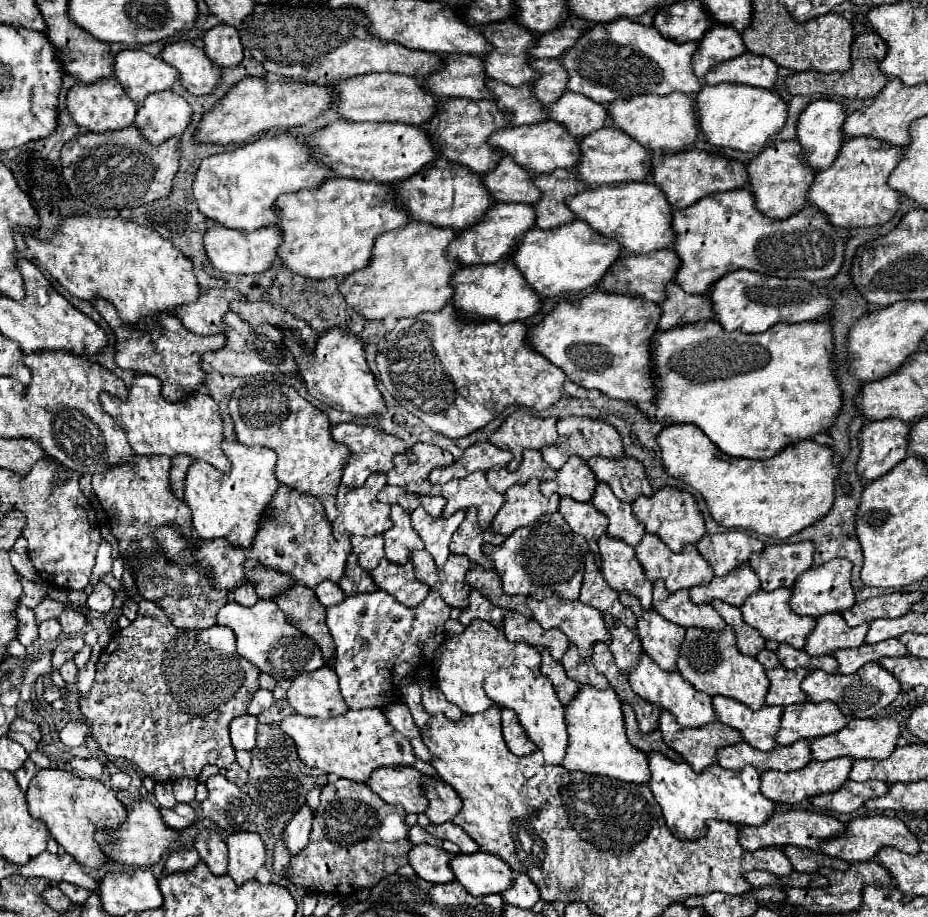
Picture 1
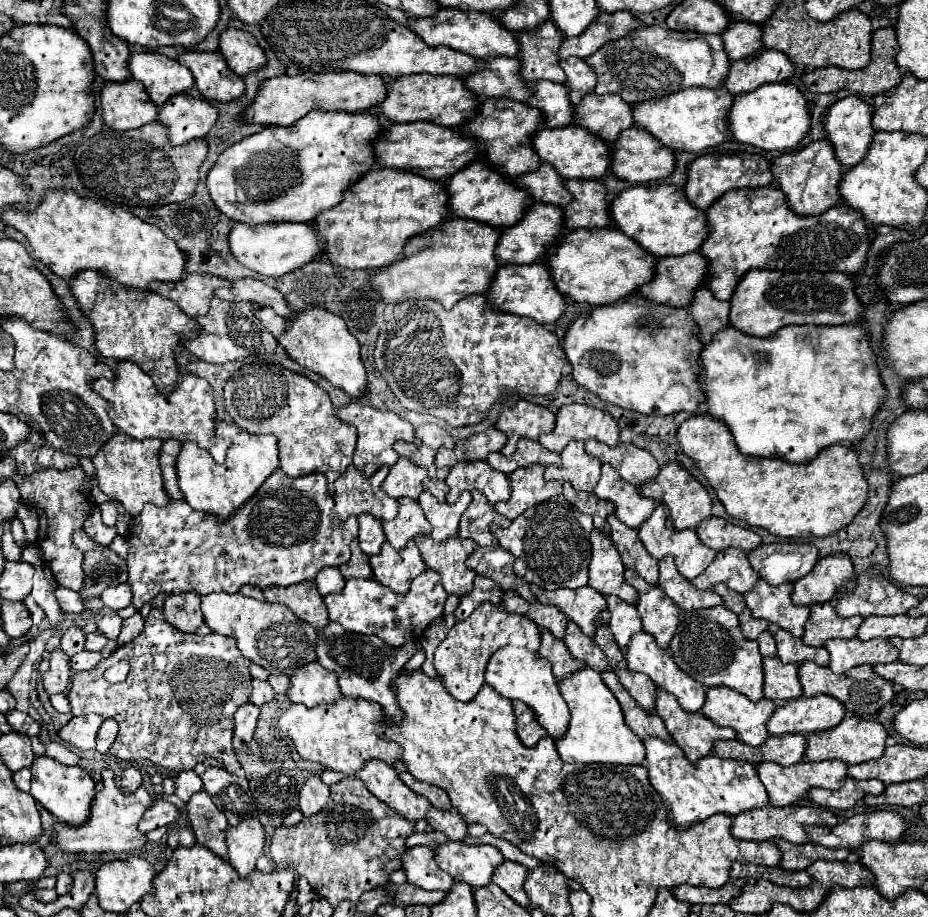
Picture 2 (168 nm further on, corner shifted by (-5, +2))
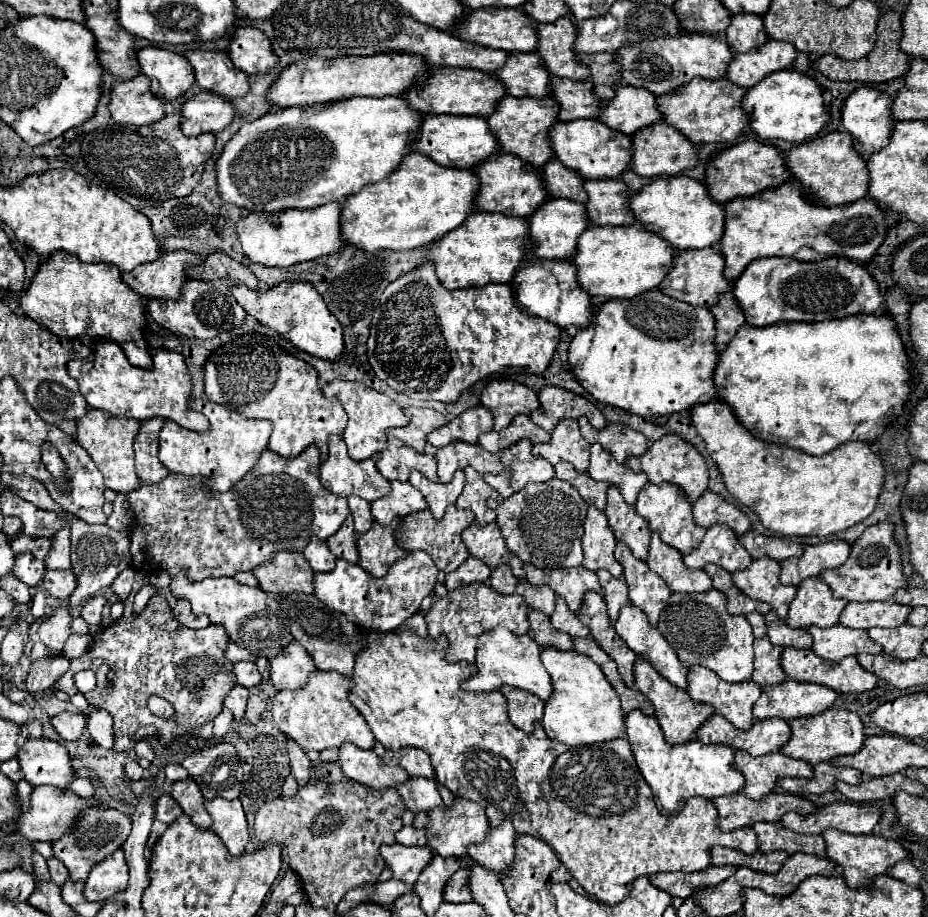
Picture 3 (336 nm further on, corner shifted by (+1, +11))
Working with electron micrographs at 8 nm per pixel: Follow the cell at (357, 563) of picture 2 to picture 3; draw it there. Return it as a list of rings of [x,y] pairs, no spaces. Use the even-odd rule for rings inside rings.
[[[349,516],[343,526],[339,528],[337,534],[333,534],[329,540],[327,540],[327,546],[329,550],[337,556],[337,558],[343,558],[347,562],[357,562],[359,560],[359,552],[357,552],[357,536],[355,536],[355,530],[353,530],[353,518]]]

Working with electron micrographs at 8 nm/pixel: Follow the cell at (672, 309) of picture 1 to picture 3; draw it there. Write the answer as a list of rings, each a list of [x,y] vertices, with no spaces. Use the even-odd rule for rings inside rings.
[[[729,292],[721,294],[719,300],[713,306],[709,306],[709,310],[713,310],[715,324],[717,324],[717,334],[715,334],[717,350],[725,350],[729,340],[735,336],[739,326],[745,322],[745,316]]]

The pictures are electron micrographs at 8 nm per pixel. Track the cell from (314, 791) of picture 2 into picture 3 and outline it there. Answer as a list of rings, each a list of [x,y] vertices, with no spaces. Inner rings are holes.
[[[289,740],[287,748],[289,748],[289,756],[291,756],[291,774],[295,776],[297,784],[303,786],[303,784],[307,784],[311,780],[313,764],[311,764],[309,756],[293,740]]]

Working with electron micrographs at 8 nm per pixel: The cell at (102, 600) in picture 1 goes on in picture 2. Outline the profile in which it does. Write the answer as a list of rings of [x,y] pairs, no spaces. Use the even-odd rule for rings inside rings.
[[[127,583],[123,585],[117,585],[117,587],[109,587],[101,593],[101,601],[111,607],[111,609],[123,609],[123,607],[129,607],[131,605],[131,587]]]

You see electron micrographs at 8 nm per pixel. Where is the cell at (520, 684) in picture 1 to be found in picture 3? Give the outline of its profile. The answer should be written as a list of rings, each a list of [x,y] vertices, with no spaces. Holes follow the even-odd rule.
[[[495,628],[479,636],[475,666],[479,670],[477,676],[461,684],[467,690],[495,692],[501,686],[513,686],[513,688],[529,690],[531,694],[539,696],[543,702],[549,700],[549,696],[553,694],[551,676],[545,672],[545,666],[541,664],[541,648],[529,636],[515,636],[507,628]]]

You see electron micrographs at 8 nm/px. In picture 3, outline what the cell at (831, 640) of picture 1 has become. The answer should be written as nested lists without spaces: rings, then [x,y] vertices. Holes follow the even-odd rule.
[[[821,578],[803,580],[797,588],[797,596],[789,606],[787,624],[791,628],[829,628],[839,624],[839,616],[843,608],[847,606],[847,600],[833,598],[829,586]]]

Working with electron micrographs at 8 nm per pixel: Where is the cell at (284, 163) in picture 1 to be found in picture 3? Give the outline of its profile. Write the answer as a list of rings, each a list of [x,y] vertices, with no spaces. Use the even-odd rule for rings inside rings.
[[[345,98],[309,108],[271,110],[243,128],[225,144],[215,162],[217,192],[229,204],[249,212],[281,212],[287,208],[311,210],[327,202],[343,202],[349,194],[359,192],[365,184],[385,178],[407,154],[409,140],[419,128],[419,112],[411,110],[405,100],[385,98]]]

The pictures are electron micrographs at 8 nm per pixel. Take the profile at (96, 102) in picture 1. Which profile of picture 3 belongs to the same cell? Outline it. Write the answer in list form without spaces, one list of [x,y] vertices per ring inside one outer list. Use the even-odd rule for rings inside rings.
[[[137,74],[131,80],[117,82],[117,86],[111,88],[109,112],[117,124],[135,126],[151,124],[165,116],[163,100],[149,90],[149,80],[145,74]]]

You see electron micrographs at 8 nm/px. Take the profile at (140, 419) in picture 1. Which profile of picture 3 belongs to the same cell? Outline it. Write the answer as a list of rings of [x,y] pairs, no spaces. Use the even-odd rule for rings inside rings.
[[[99,340],[95,348],[95,360],[91,366],[89,360],[83,358],[71,360],[67,364],[67,370],[79,382],[79,390],[91,408],[105,410],[117,418],[135,418],[141,422],[153,416],[161,416],[195,432],[209,430],[209,420],[203,414],[193,412],[189,406],[193,382],[183,356],[177,352],[153,350],[153,368],[141,370],[129,364],[127,356],[115,342]]]

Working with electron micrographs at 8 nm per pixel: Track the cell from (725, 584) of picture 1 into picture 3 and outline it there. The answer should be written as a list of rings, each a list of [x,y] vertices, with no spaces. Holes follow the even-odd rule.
[[[715,524],[707,530],[703,542],[683,562],[689,570],[703,570],[705,564],[717,564],[727,572],[743,570],[751,564],[749,552],[739,544],[735,532],[725,524]]]

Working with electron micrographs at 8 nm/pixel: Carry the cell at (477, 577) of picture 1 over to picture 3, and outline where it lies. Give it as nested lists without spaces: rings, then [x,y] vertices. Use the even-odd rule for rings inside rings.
[[[495,522],[487,524],[487,526],[471,524],[471,528],[467,528],[463,532],[463,542],[465,542],[469,554],[483,560],[491,570],[501,564],[509,564],[513,574],[519,580],[525,578],[523,562],[517,556],[513,556],[513,552],[509,552]]]

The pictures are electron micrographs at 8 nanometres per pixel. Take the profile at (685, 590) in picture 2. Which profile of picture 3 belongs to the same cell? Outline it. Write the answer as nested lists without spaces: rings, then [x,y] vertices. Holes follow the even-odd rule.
[[[657,534],[651,536],[647,566],[659,574],[673,592],[705,592],[713,588],[703,570],[685,568],[681,552],[667,546]]]

